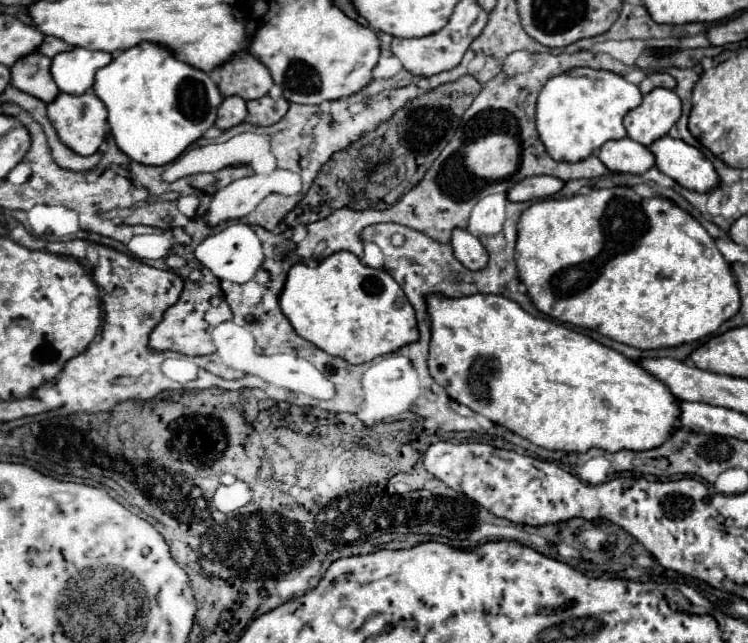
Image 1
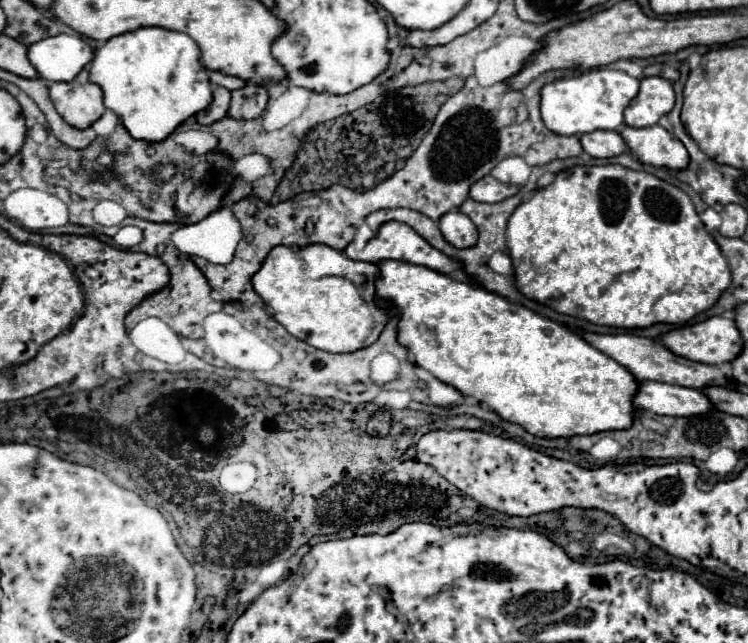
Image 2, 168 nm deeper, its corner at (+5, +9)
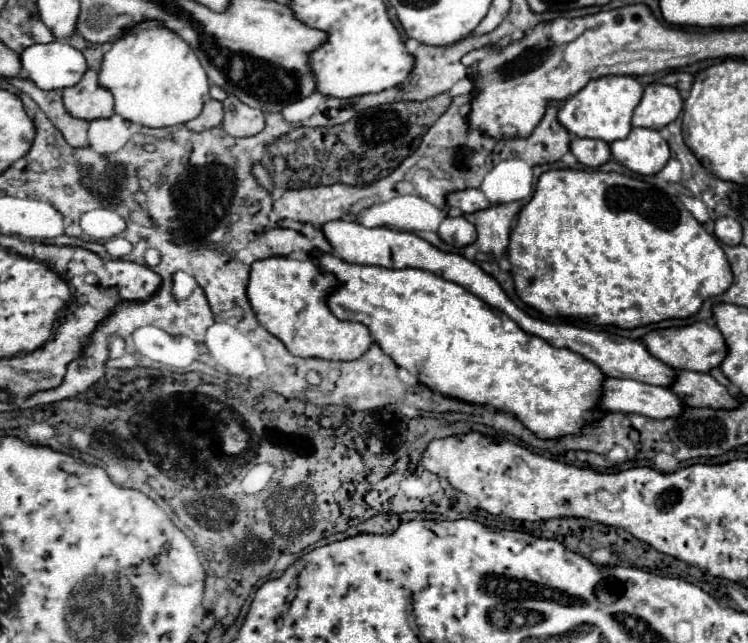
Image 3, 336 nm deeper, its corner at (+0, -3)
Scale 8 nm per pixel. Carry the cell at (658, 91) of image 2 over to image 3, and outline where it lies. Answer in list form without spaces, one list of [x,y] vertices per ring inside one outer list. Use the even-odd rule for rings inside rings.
[[[649,84],[633,112],[633,126],[661,130],[677,120],[681,110],[683,102],[677,88],[665,84]]]

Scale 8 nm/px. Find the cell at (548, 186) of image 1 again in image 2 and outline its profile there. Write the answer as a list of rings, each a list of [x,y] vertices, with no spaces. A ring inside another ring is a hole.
[[[484,176],[470,186],[468,196],[472,196],[472,200],[476,200],[476,202],[494,204],[494,202],[502,202],[502,200],[514,196],[516,192],[518,192],[518,188],[510,188],[508,184],[498,184],[498,180],[490,180],[490,176]]]

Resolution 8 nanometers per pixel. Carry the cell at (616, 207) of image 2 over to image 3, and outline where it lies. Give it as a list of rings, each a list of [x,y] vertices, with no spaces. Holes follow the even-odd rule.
[[[549,170],[545,172],[535,188],[535,194],[529,204],[523,206],[523,210],[517,216],[517,222],[511,230],[509,238],[509,262],[511,262],[511,274],[515,280],[517,296],[537,312],[549,316],[549,318],[567,318],[567,320],[585,320],[591,326],[617,326],[623,330],[633,328],[645,328],[649,324],[657,324],[663,320],[685,320],[689,316],[695,316],[703,302],[711,296],[721,296],[731,286],[731,266],[727,264],[727,256],[719,242],[707,234],[707,230],[683,208],[683,202],[667,194],[665,190],[645,182],[637,180],[625,174],[617,172],[601,172],[601,170]]]

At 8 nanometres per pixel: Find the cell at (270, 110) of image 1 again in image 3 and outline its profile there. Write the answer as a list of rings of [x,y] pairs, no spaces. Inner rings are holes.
[[[229,96],[223,100],[223,130],[229,136],[255,136],[265,128],[265,114],[259,112],[257,108],[251,108],[237,100],[235,96]]]

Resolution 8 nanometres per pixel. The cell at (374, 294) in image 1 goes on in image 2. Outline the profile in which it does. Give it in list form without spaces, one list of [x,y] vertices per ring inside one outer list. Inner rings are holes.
[[[308,244],[300,250],[276,246],[252,276],[252,286],[274,310],[274,320],[294,338],[326,352],[354,352],[374,344],[390,318],[386,306],[374,304],[376,276],[376,264],[350,260],[324,244]]]

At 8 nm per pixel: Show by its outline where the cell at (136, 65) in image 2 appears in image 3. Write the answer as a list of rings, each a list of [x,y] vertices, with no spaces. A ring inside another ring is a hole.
[[[143,22],[111,44],[99,70],[99,86],[113,94],[115,114],[145,128],[171,128],[193,120],[209,94],[209,78],[191,46],[157,22]]]

